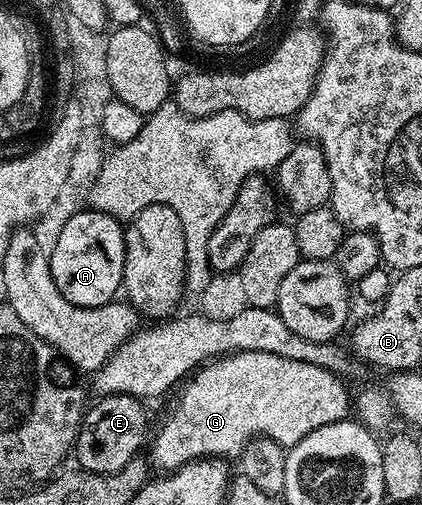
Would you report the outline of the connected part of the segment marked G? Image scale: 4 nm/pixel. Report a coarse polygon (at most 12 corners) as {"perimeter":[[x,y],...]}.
{"perimeter":[[267,351],[176,390],[151,461],[292,447],[351,413],[342,378]]}

